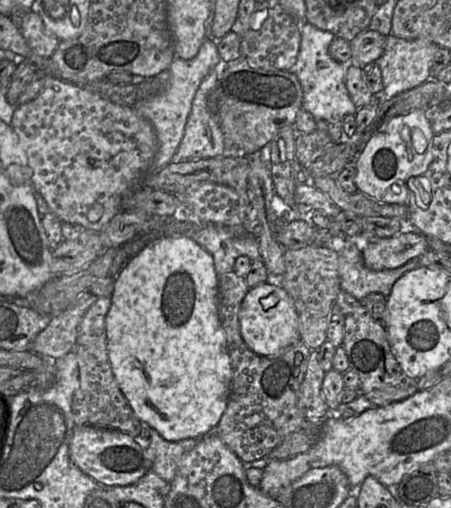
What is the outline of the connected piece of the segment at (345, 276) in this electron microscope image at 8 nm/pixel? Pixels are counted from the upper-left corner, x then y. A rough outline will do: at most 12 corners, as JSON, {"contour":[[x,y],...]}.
{"contour":[[365,234],[333,237],[341,290],[357,300],[388,297],[395,282],[421,267],[418,257],[395,269],[371,270]]}

